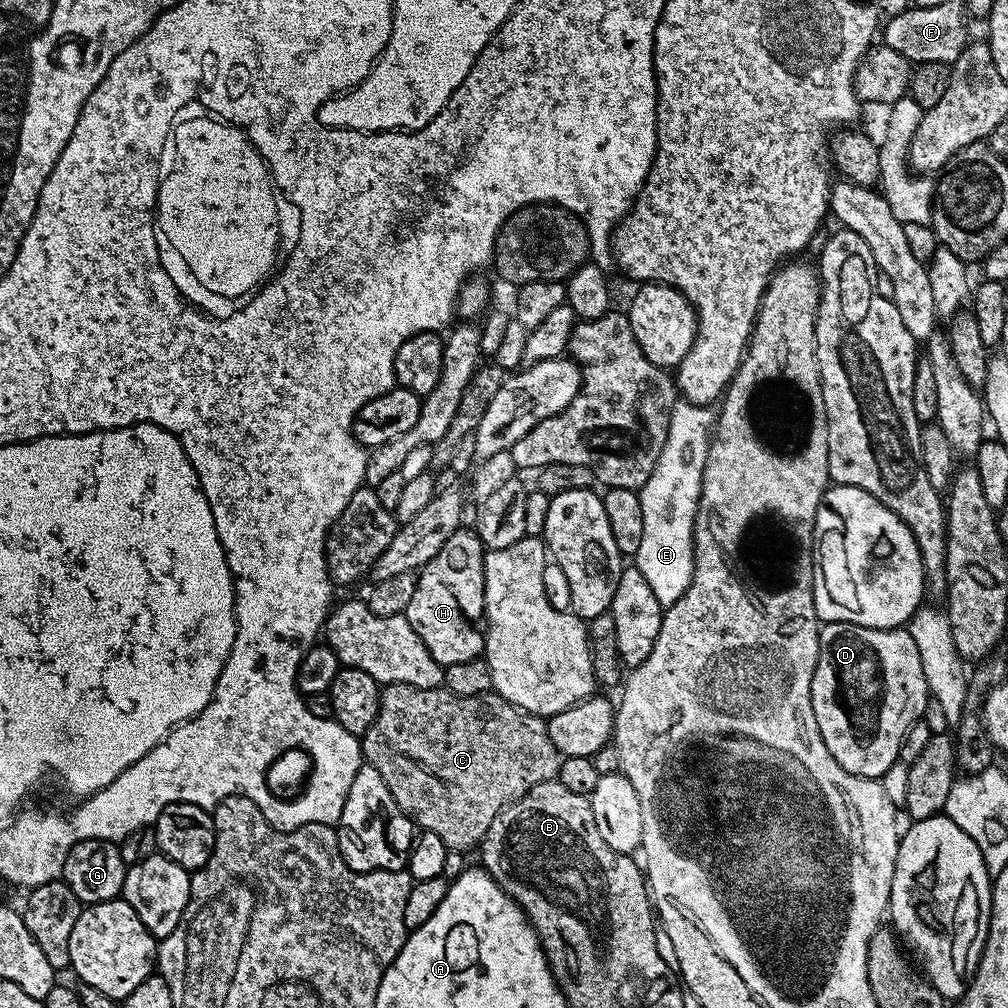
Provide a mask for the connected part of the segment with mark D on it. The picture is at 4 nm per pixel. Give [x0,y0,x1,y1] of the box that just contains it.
[812,623,929,781]

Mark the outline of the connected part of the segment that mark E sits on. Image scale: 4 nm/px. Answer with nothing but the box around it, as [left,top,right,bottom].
[634,398,714,606]

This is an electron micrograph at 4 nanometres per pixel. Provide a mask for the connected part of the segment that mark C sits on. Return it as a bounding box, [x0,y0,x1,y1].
[362,684,561,853]

